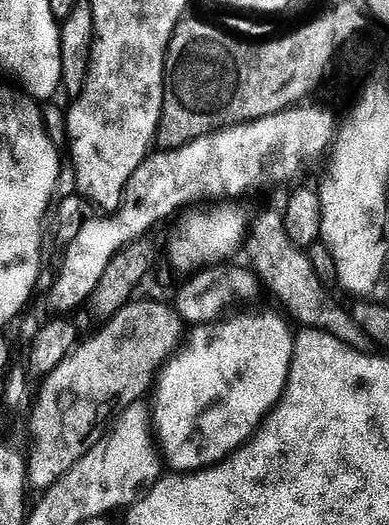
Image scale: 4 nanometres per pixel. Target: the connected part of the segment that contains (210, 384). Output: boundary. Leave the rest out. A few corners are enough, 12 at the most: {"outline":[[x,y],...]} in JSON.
{"outline":[[266,309],[195,324],[152,432],[185,475],[262,428],[296,361]]}

